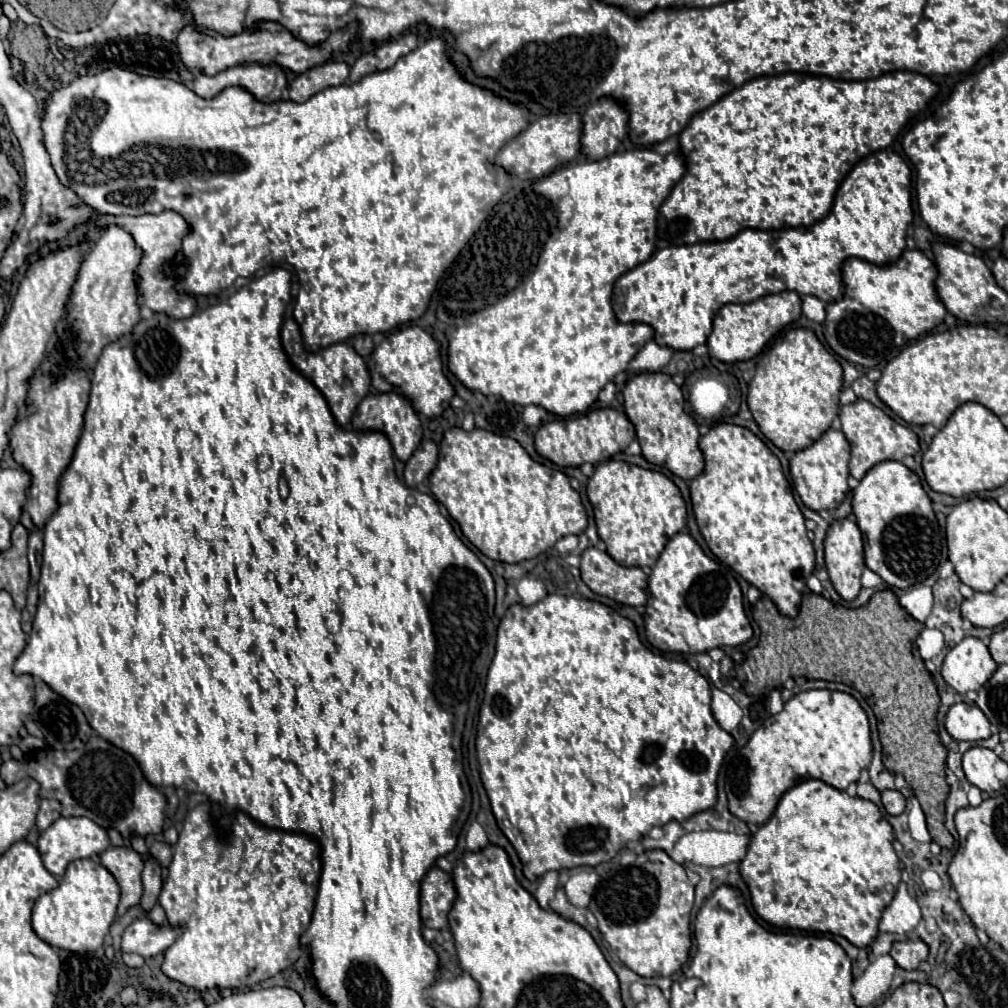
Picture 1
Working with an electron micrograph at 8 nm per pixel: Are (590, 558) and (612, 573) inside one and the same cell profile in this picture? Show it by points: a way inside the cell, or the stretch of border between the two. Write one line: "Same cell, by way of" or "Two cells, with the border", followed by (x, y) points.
Same cell, by way of (602, 562)

